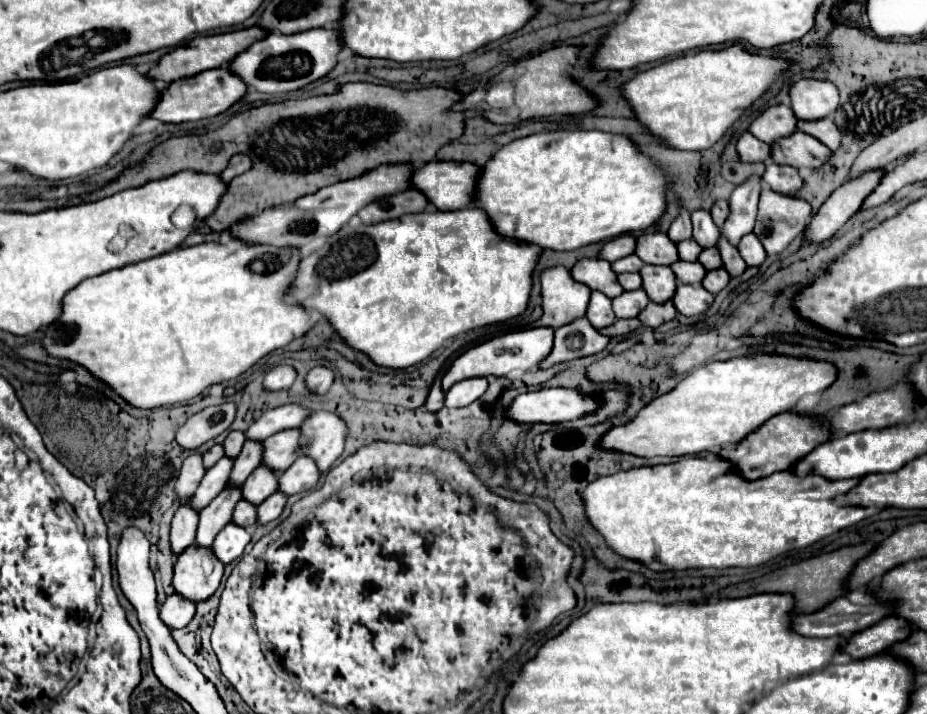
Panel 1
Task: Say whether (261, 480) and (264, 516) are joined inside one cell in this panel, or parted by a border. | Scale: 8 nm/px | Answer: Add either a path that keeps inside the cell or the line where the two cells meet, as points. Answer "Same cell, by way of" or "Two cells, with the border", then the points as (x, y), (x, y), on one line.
Two cells, with the border (258, 507), (259, 504), (261, 504), (261, 502), (264, 502), (267, 498), (269, 498), (269, 496), (272, 496), (275, 492), (278, 491)

